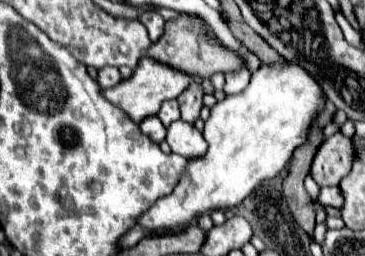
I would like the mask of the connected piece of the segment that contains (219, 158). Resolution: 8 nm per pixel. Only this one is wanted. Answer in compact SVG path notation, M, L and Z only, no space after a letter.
M285 61L261 65L251 73L245 91L227 95L211 107L203 137L209 149L203 157L189 161L185 177L169 197L163 197L139 219L147 229L177 229L213 209L237 207L261 181L277 177L289 163L293 151L305 143L313 121L325 109L321 85L301 65Z

